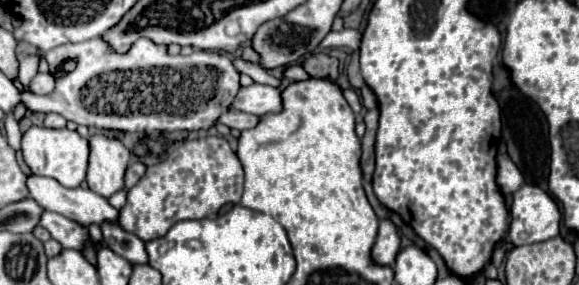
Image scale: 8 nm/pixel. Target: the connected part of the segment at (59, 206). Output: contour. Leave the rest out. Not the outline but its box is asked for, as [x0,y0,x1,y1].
[27,175,119,227]

